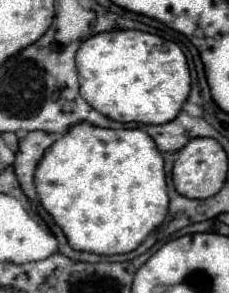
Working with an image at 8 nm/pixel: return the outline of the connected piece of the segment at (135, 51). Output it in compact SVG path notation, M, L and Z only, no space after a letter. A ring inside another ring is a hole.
M107 31L85 39L77 51L77 69L81 77L81 95L95 109L113 121L161 125L175 119L189 95L189 67L183 51L157 35L143 31Z

